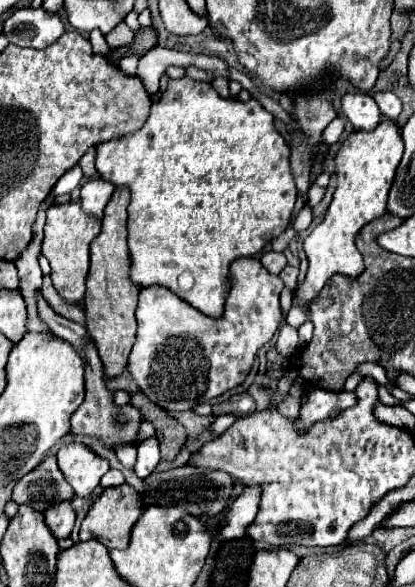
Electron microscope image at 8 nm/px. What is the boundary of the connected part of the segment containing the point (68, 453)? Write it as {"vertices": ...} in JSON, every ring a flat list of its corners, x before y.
{"vertices":[[69,443,57,451,59,467,75,489,75,495,87,497,95,491,101,477,109,471,109,461,97,453,93,453,83,443]]}

